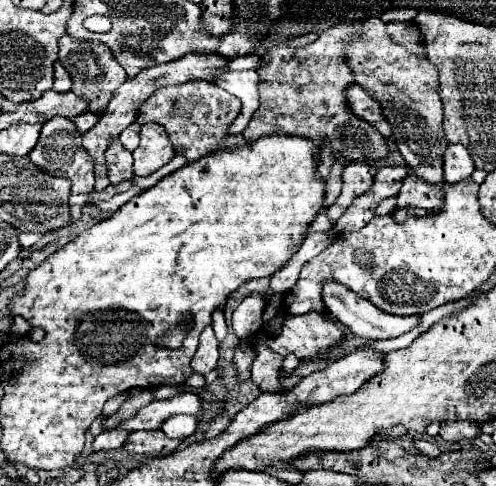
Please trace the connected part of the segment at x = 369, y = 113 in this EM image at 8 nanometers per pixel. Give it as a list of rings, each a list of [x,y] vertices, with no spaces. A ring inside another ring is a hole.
[[[351,84],[347,90],[345,90],[345,96],[347,96],[347,106],[349,110],[369,122],[369,124],[375,124],[381,120],[381,114],[379,114],[379,104],[369,96],[369,94],[363,94],[363,90],[359,90],[359,86]]]

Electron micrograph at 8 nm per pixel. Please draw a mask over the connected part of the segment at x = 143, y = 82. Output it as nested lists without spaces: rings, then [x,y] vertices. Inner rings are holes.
[[[187,54],[175,62],[167,62],[163,66],[153,66],[151,70],[143,70],[139,72],[135,78],[127,80],[125,84],[121,84],[105,114],[101,116],[101,120],[87,132],[83,134],[83,148],[87,148],[87,152],[95,158],[97,166],[95,166],[95,190],[105,190],[109,186],[109,176],[107,176],[107,164],[105,164],[105,150],[109,148],[109,144],[115,140],[115,136],[119,136],[131,122],[135,122],[137,118],[137,112],[139,112],[139,106],[151,96],[155,94],[159,88],[163,86],[173,86],[173,84],[185,84],[189,80],[207,80],[207,82],[213,82],[213,70],[217,68],[223,68],[227,64],[225,58],[215,58],[215,54]]]

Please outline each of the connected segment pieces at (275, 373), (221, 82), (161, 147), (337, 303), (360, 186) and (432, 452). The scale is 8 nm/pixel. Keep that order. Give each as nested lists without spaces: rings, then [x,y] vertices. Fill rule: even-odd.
[[[259,338],[257,344],[259,344],[259,354],[257,354],[257,360],[253,362],[251,380],[259,386],[261,392],[279,392],[279,394],[287,392],[279,382],[279,368],[282,367],[283,358],[279,358],[277,354],[271,354],[271,350],[263,346],[263,338]]]
[[[247,70],[247,72],[225,72],[215,80],[217,86],[221,86],[223,90],[231,92],[233,96],[237,96],[243,102],[241,114],[233,120],[233,124],[227,128],[229,134],[241,134],[251,116],[255,114],[255,110],[259,108],[259,98],[257,98],[257,74],[255,70]]]
[[[153,124],[151,128],[141,128],[141,144],[135,150],[135,174],[149,176],[161,166],[165,166],[175,156],[175,148],[169,142],[163,126]]]
[[[327,282],[327,284],[323,284],[321,296],[323,296],[325,308],[327,308],[339,322],[343,322],[355,336],[373,338],[373,340],[377,340],[377,338],[381,338],[381,340],[383,340],[383,338],[397,338],[397,336],[409,332],[411,328],[415,328],[417,322],[419,322],[419,316],[391,316],[391,314],[387,314],[387,312],[375,308],[367,298],[363,298],[363,296],[359,296],[359,294],[355,294],[355,292],[351,292],[349,288],[345,288],[345,286],[339,284],[339,282]]]
[[[359,162],[349,164],[347,170],[343,172],[343,190],[337,196],[337,200],[327,208],[327,216],[331,220],[337,220],[351,206],[351,202],[357,196],[371,190],[375,174],[377,174],[377,170],[369,164],[359,164]]]
[[[414,440],[415,447],[424,455],[435,458],[441,454],[439,447],[426,440]]]

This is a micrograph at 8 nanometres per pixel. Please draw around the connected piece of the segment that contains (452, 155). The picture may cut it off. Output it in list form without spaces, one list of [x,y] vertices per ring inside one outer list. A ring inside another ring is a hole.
[[[449,144],[443,154],[443,178],[449,184],[455,184],[475,172],[473,160],[463,144]]]

